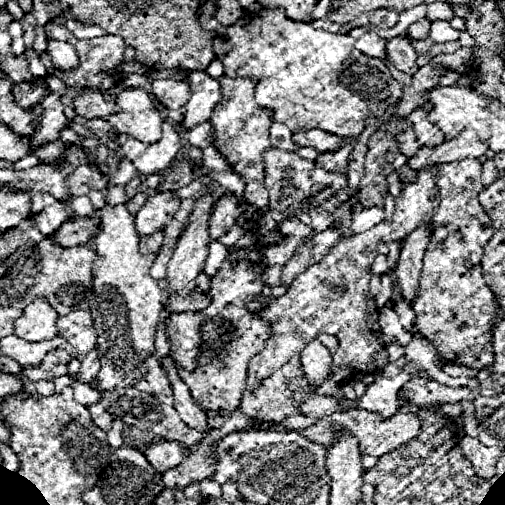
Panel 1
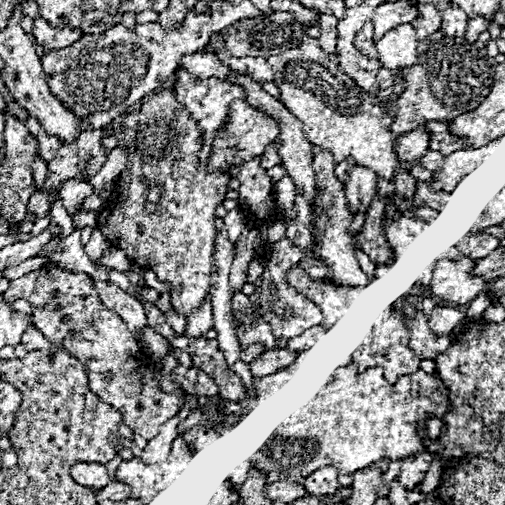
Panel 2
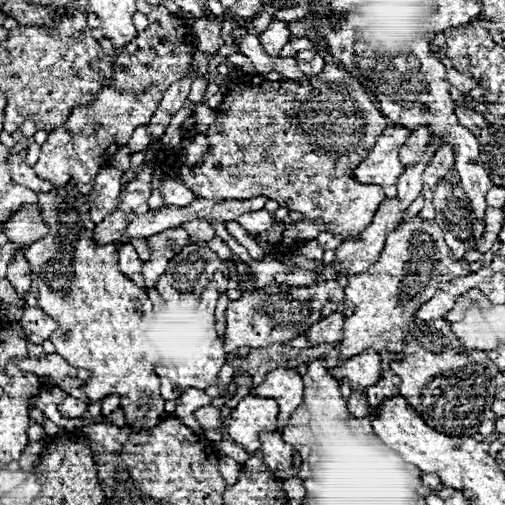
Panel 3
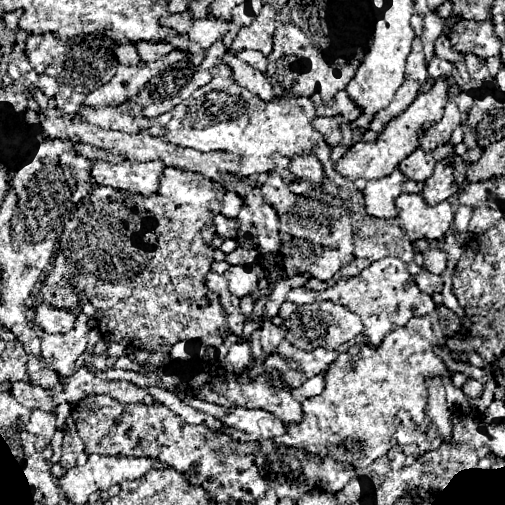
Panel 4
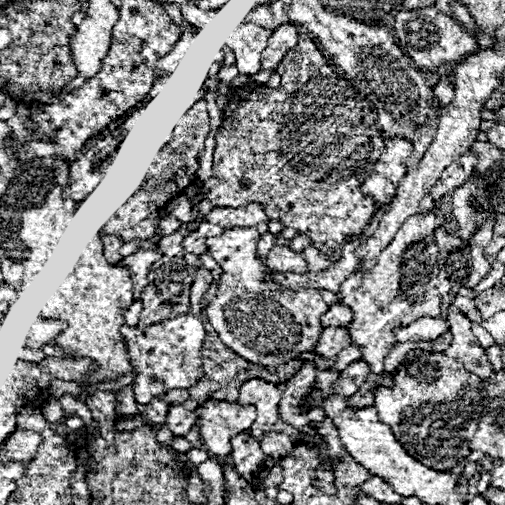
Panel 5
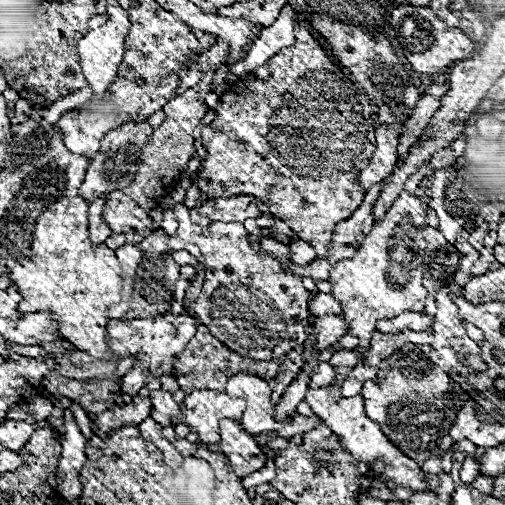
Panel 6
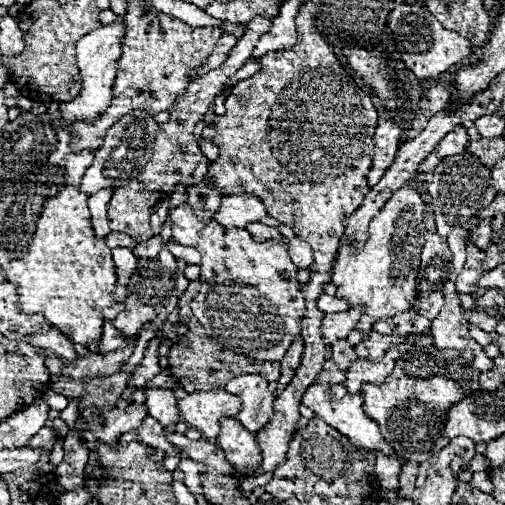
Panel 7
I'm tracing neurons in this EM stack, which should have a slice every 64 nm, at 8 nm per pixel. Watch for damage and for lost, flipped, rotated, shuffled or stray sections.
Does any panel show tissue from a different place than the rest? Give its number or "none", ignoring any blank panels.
none

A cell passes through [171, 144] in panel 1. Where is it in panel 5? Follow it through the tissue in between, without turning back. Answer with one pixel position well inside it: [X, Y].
[266, 396]

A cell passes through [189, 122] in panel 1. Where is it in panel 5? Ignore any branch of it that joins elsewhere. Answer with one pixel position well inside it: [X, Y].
[157, 412]

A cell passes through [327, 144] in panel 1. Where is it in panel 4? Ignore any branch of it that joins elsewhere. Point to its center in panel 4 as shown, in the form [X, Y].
[312, 386]

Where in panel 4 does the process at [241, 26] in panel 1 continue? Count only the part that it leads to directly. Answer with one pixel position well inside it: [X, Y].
[346, 427]

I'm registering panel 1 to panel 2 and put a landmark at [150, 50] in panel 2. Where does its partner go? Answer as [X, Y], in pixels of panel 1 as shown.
[230, 465]

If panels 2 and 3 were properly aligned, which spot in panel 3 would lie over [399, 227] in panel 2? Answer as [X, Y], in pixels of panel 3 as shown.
[287, 379]

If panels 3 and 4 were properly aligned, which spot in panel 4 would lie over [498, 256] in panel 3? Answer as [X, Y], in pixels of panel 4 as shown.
[187, 37]

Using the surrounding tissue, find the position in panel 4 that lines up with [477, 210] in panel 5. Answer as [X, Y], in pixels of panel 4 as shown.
[121, 84]

